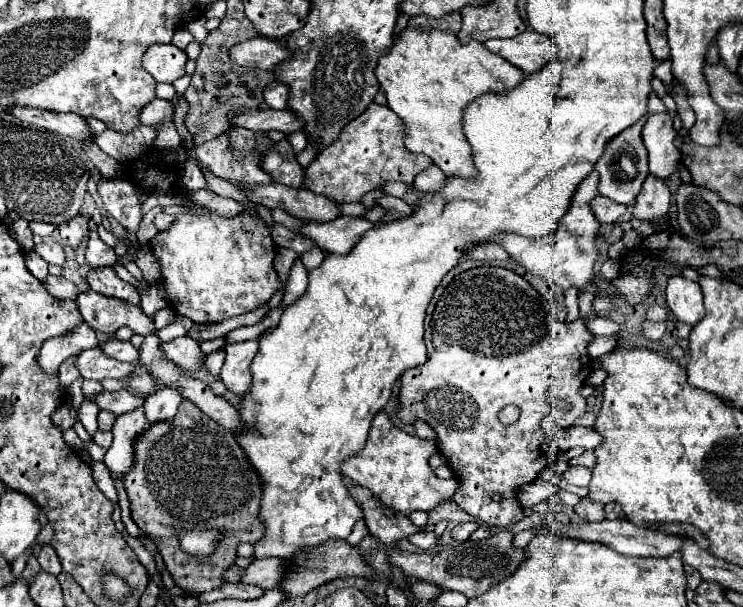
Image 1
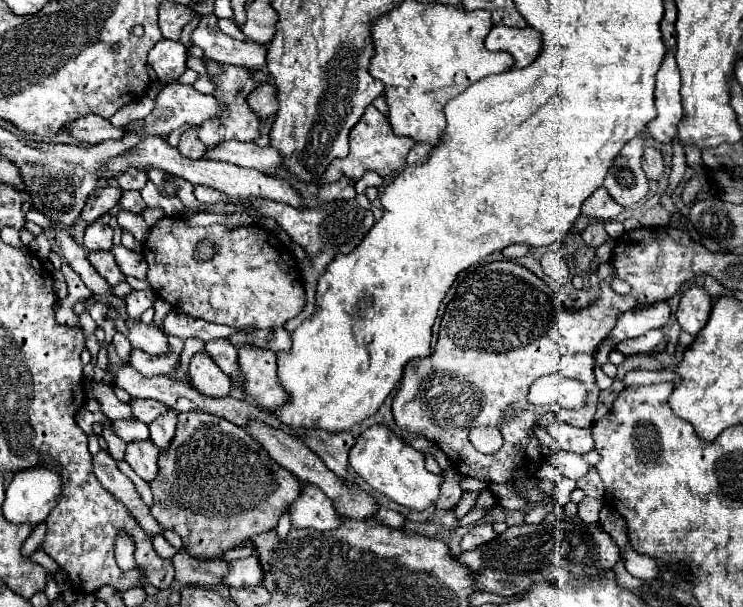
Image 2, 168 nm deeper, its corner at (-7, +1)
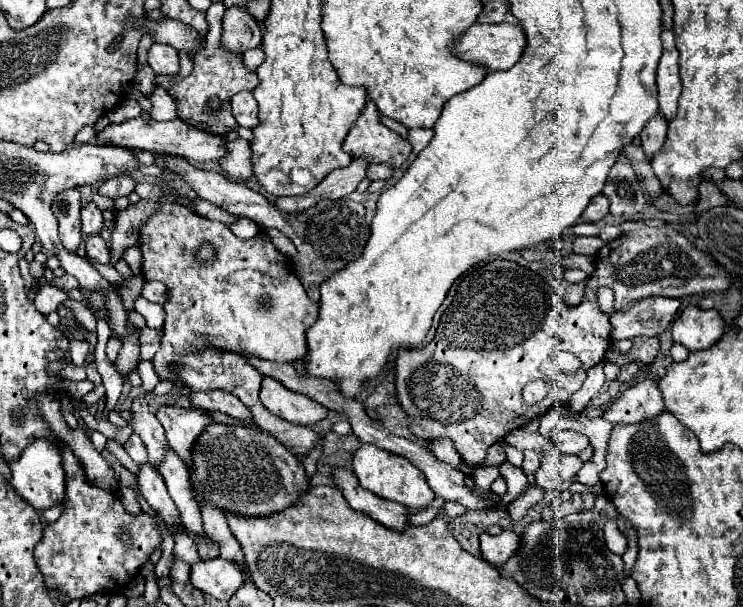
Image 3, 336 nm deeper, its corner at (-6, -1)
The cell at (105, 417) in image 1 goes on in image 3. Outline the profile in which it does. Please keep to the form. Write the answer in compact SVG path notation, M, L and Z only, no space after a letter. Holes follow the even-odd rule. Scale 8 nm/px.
M130 435L130 439L124 443L124 449L126 449L126 453L128 453L136 463L144 463L144 461L148 461L146 447L144 447L142 439L138 439L138 435Z

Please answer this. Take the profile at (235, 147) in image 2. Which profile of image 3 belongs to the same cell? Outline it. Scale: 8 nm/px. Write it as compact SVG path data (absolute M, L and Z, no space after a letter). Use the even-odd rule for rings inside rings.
M142 117L124 121L124 123L110 123L106 129L102 129L98 135L98 143L112 143L112 145L120 145L120 147L128 147L128 149L148 149L154 153L168 153L168 155L180 155L190 163L208 163L208 161L216 161L220 163L220 159L224 159L228 155L226 149L226 139L218 137L218 135L210 135L206 131L198 131L196 127L190 127L188 123L184 123L182 119L174 119L174 121L144 121Z

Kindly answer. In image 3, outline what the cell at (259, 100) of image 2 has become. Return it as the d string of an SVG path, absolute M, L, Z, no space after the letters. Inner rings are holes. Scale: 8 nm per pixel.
M242 91L242 93L234 95L234 99L230 99L230 103L232 103L234 119L238 121L240 127L254 129L260 123L258 103L256 103L256 99L254 99L254 95L250 91Z

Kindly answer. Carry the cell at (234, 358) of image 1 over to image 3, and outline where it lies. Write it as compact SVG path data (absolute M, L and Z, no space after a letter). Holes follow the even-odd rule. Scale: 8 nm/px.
M262 377L260 387L260 401L262 405L278 415L284 421L296 423L296 425L308 425L316 423L326 417L328 409L310 399L308 395L302 395L298 391L290 391L282 383L278 383L272 377Z

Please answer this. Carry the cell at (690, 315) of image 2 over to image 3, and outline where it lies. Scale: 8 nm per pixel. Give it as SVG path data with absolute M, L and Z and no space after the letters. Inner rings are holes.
M688 305L682 309L672 325L672 337L690 351L708 349L724 333L724 321L718 311L702 309L698 305Z

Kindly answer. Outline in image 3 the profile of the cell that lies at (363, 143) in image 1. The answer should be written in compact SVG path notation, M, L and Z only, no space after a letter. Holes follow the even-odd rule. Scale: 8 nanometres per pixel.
M372 101L366 103L366 109L352 125L342 149L352 159L366 159L370 165L386 163L392 169L398 169L412 153L408 139L380 123L378 107Z

